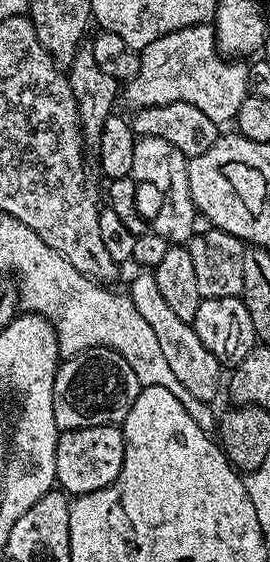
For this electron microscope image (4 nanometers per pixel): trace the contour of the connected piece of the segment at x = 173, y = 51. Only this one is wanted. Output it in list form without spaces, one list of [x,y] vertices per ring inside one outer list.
[[[204,24],[201,26],[190,26],[189,28],[181,28],[177,32],[169,32],[165,36],[161,36],[157,40],[153,40],[153,44],[149,44],[142,50],[139,55],[139,71],[135,78],[131,78],[122,87],[121,98],[122,101],[127,101],[131,108],[142,108],[145,106],[164,106],[165,104],[193,104],[193,108],[201,108],[201,112],[205,112],[205,116],[209,116],[209,120],[218,122],[220,124],[230,123],[237,116],[237,112],[241,108],[241,104],[247,97],[247,68],[248,63],[243,60],[232,60],[219,52],[219,45],[215,39],[215,27],[211,24]]]

